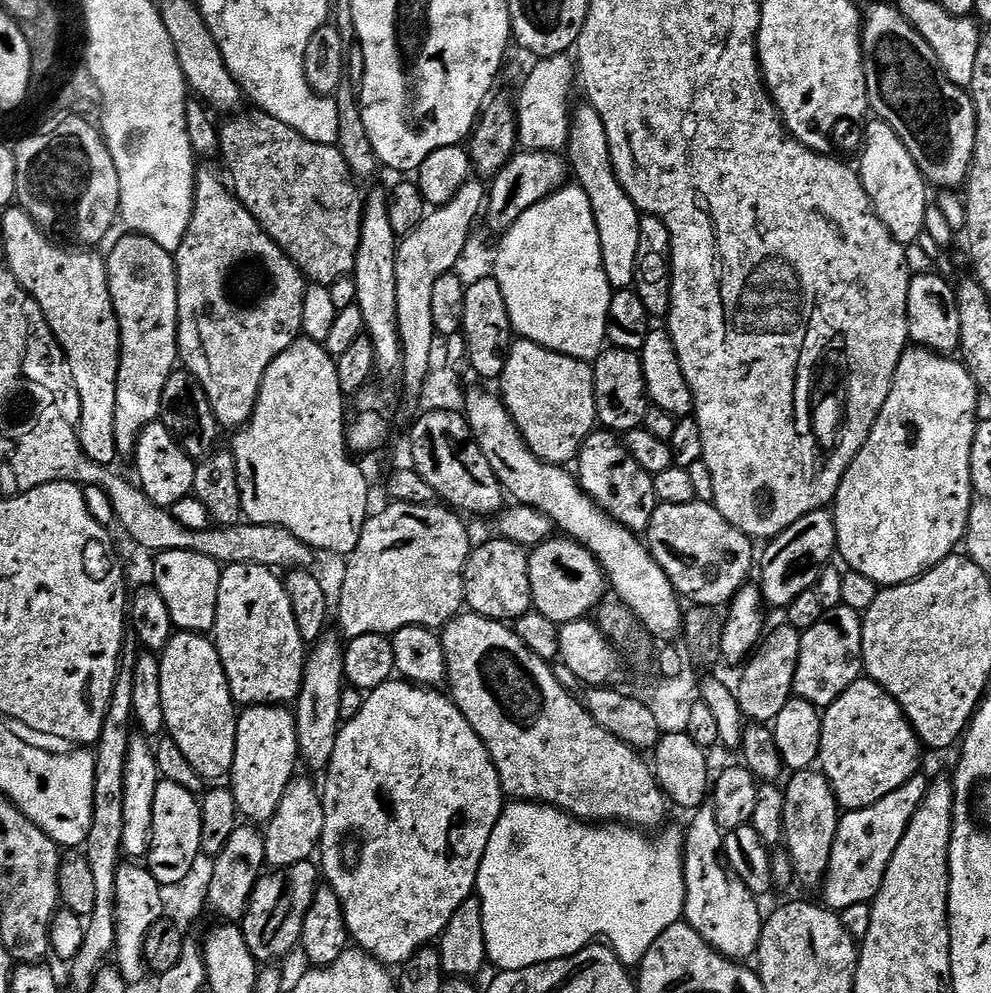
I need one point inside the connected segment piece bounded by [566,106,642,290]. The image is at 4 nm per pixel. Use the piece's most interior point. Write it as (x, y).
(618, 219)

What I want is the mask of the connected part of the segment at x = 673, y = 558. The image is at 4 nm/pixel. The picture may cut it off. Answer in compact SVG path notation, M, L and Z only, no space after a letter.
M697 498L682 506L657 503L648 523L646 547L685 601L715 609L716 604L727 605L749 579L748 571L754 568L754 544L722 518L715 504L703 504L702 500Z

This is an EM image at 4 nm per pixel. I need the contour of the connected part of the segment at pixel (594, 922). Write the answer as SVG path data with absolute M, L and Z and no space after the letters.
M512 802L512 803L509 803L509 804L508 804L508 805L507 805L507 807L505 807L505 809L504 809L504 811L503 811L503 812L501 812L501 814L500 814L500 817L499 817L499 818L498 818L498 822L497 822L497 823L496 823L496 825L495 825L495 826L494 826L494 830L493 830L493 831L492 831L492 833L491 833L491 834L490 834L490 842L489 842L489 843L488 843L488 845L487 845L487 846L486 846L486 850L485 850L485 851L484 851L484 853L483 853L483 854L482 854L482 862L481 862L481 863L480 863L480 869L479 869L479 870L478 870L478 874L477 874L477 875L476 875L476 886L475 886L475 889L474 889L474 896L475 896L475 899L476 899L476 900L477 900L477 901L478 901L478 903L479 903L479 905L480 905L480 922L481 922L481 926L482 926L482 934L483 934L483 935L484 935L484 955L485 955L485 957L486 957L486 960L487 960L487 963L488 963L488 964L489 964L489 965L491 965L491 964L493 964L493 966L494 966L494 967L496 967L496 970L499 970L499 971L500 971L500 972L513 972L513 971L514 971L514 970L522 970L522 969L523 969L523 968L529 968L529 967L530 967L530 966L538 966L538 965L539 965L539 964L549 964L549 962L550 962L550 961L551 961L551 960L561 960L561 959L562 959L562 958L566 958L566 957L567 957L567 956L573 956L573 955L574 955L574 954L578 954L578 953L579 953L579 952L581 952L581 951L582 951L582 949L583 949L583 948L587 948L587 947L589 947L589 945L591 945L591 944L592 944L592 943L593 943L593 942L596 942L596 941L599 941L599 940L601 940L601 941L603 941L603 943L604 943L604 944L605 944L605 945L607 945L607 947L609 947L609 948L611 948L611 949L612 949L612 952L613 952L613 954L614 954L614 955L616 955L616 956L617 956L617 957L618 957L618 959L620 959L620 963L621 963L621 964L623 964L623 965L625 965L625 966L636 966L636 965L639 965L639 963L640 963L640 959L641 959L641 958L643 958L643 956L644 956L644 955L645 955L645 954L646 954L646 950L648 950L648 949L649 949L649 948L650 948L650 946L652 946L652 945L653 945L653 944L654 944L654 942L655 942L655 941L656 941L656 939L657 939L657 938L659 938L659 937L660 937L660 936L661 936L661 935L662 935L662 933L664 933L664 931L666 931L666 930L667 930L667 928L669 928L669 927L670 927L670 926L674 926L674 925L675 925L675 924L679 924L679 923L681 923L681 920L682 920L682 917L683 917L683 914L684 914L684 890L685 890L685 886L684 886L684 871L683 871L683 865L682 865L682 840L679 840L679 838L678 838L678 837L676 837L676 836L675 836L675 834L674 834L674 833L672 833L672 832L664 832L664 833L663 833L663 832L664 832L664 831L661 831L661 832L660 832L660 833L659 833L659 834L656 834L656 835L660 835L660 834L661 834L661 836L656 836L656 837L654 837L654 838L653 838L653 840L651 840L651 838L650 838L650 837L648 837L648 836L651 836L651 835L648 835L648 834L645 834L645 833L644 833L644 832L643 832L643 831L640 831L640 830L637 830L637 829L635 829L635 828L633 828L633 827L631 827L631 826L597 826L597 825L596 825L596 824L595 824L595 823L592 823L592 822L585 822L585 821L583 821L583 820L577 820L577 819L576 819L576 817L574 817L574 816L569 816L569 815L568 815L568 813L567 813L567 812L562 812L562 811L560 811L560 809L558 809L558 808L553 808L553 807L551 807L551 806L549 806L549 805L546 805L546 804L538 804L538 803L535 803L535 802Z

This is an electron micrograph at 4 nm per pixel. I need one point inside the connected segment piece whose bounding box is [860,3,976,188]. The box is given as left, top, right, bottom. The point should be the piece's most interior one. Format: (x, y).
(935, 119)

